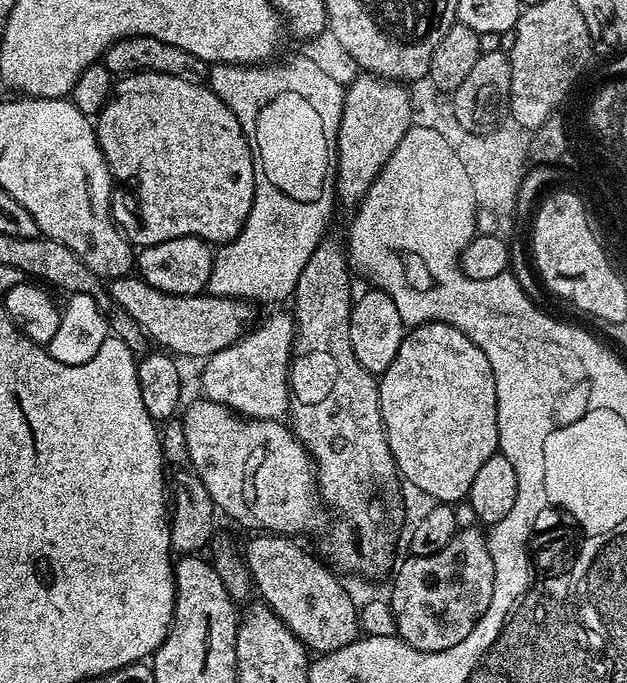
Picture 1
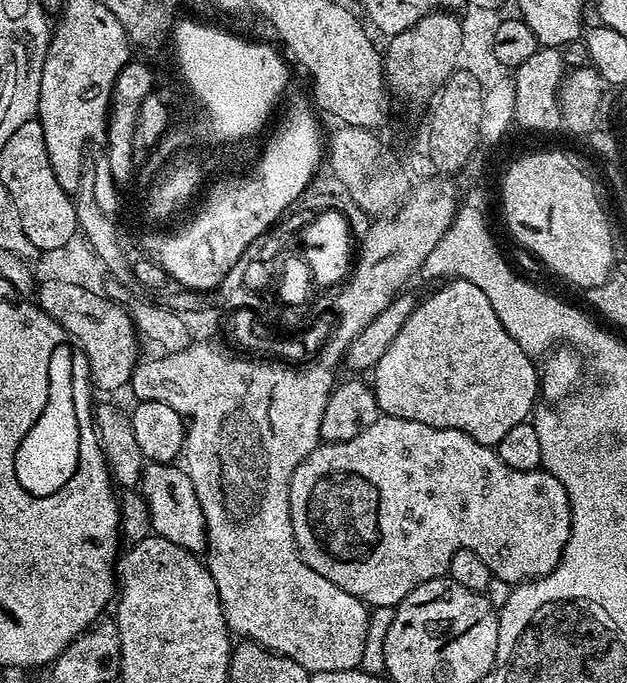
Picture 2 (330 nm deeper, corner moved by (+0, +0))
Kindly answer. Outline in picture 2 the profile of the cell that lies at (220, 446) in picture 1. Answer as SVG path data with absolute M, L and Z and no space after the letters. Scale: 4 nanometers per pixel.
M383 414L376 419L374 426L364 430L358 438L333 444L321 443L297 466L290 478L290 518L294 526L294 538L300 545L300 556L306 562L306 566L310 566L310 570L318 570L322 578L334 582L334 586L346 590L346 594L354 594L354 598L358 598L363 604L373 609L388 608L387 610L395 609L396 605L401 604L410 594L410 590L422 586L422 582L430 582L436 576L445 575L450 566L450 558L463 548L474 550L474 554L478 554L478 558L486 562L493 577L497 581L505 580L508 586L536 580L539 576L550 574L550 570L558 566L572 533L570 498L562 482L558 482L558 478L543 470L510 470L506 462L498 458L495 447L474 442L474 438L470 438L470 434L462 430L435 428L426 426L426 422L410 422L406 418L394 418Z

